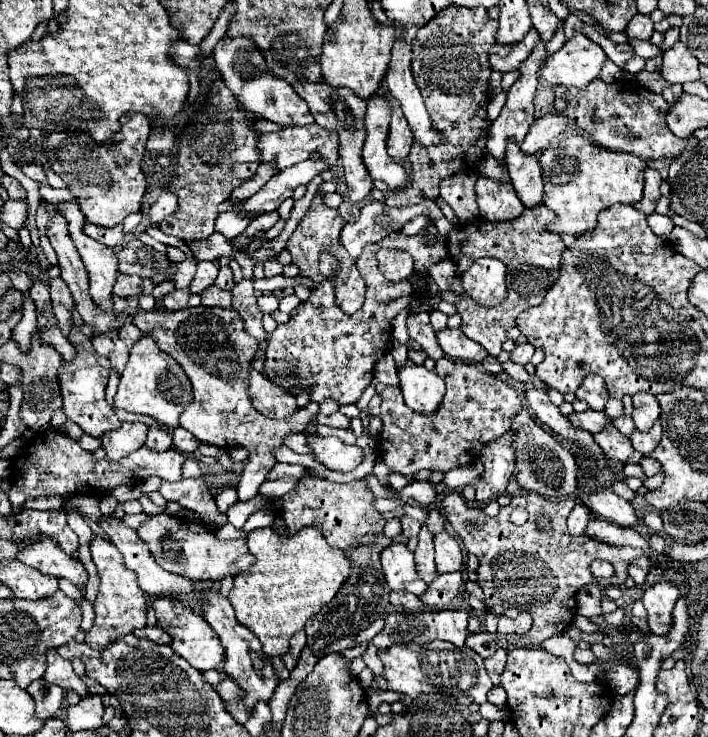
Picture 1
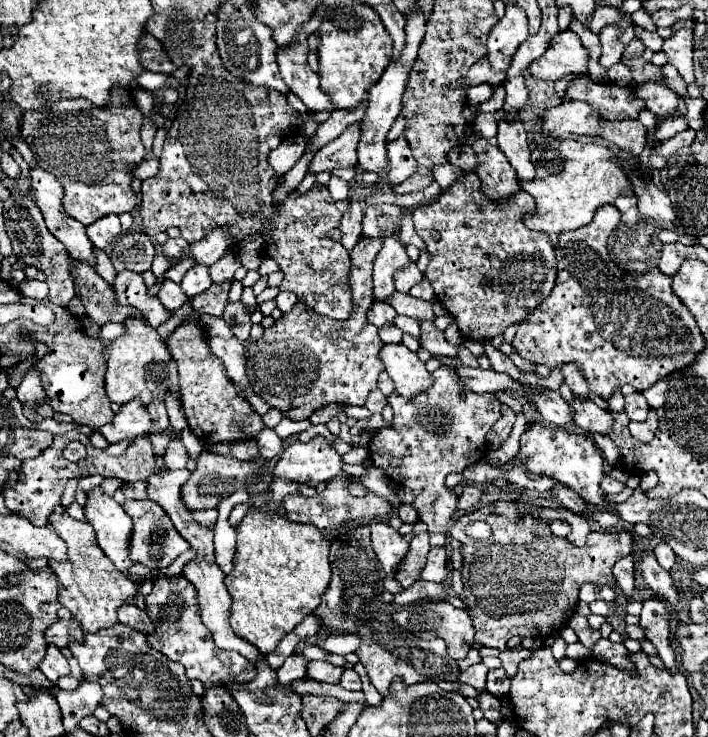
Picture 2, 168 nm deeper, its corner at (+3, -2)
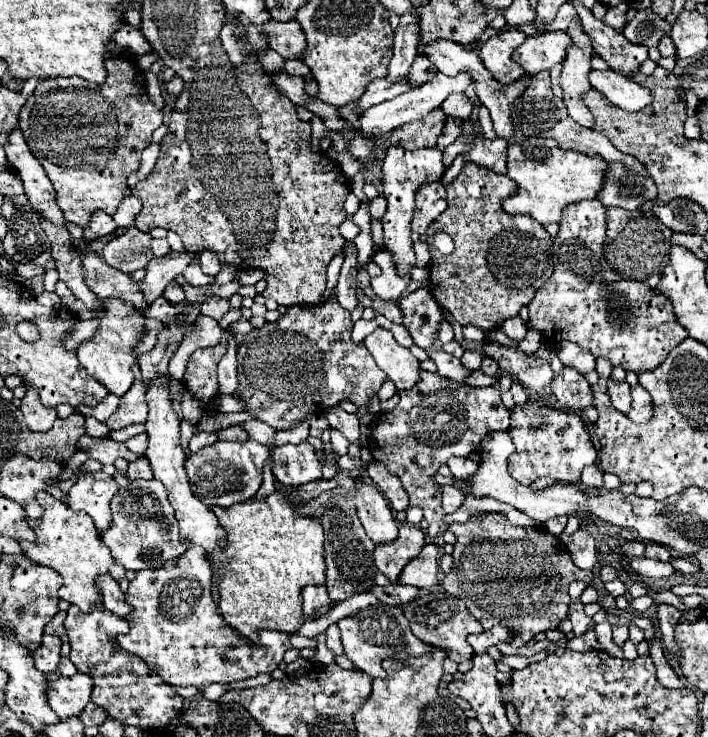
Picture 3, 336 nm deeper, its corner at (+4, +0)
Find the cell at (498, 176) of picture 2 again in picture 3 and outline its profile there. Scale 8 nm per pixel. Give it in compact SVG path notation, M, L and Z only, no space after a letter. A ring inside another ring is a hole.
M478 135L474 139L472 149L468 151L468 157L472 163L490 169L498 175L506 175L506 147L508 143L500 137L496 139L486 139L484 135Z

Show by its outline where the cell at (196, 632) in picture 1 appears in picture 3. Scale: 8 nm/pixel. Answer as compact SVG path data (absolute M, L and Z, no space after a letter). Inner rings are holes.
M186 551L158 569L138 571L126 591L126 601L134 607L134 611L128 615L130 633L118 635L118 643L124 647L124 651L142 657L150 665L156 665L162 679L170 685L208 687L210 683L234 683L260 673L272 673L282 663L284 653L292 649L290 633L284 631L260 631L260 647L246 647L244 641L238 639L238 633L216 613L216 605L210 595L210 577L212 569L210 563L202 559L202 551Z

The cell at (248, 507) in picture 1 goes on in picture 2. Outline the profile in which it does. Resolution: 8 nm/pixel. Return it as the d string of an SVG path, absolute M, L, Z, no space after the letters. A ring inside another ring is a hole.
M315 437L309 443L291 443L281 453L275 465L275 475L315 487L321 481L331 481L341 475L341 465L343 461L331 449L329 441L323 437Z

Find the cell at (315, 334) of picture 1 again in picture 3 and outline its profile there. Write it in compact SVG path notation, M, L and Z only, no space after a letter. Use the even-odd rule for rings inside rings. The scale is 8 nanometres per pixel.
M332 289L330 299L324 301L322 305L318 305L318 307L288 307L288 311L286 311L278 321L266 323L264 327L252 329L248 335L244 335L242 341L240 341L240 345L238 345L238 381L240 381L240 385L238 385L238 393L236 393L236 395L246 403L246 411L250 411L252 415L256 415L260 421L272 425L274 429L288 429L288 427L292 427L296 421L304 421L310 413L318 413L318 411L322 411L322 409L330 409L330 407L338 405L342 399L352 401L356 407L366 407L366 405L370 403L370 399L376 397L376 393L380 391L382 383L386 381L386 373L382 373L382 371L378 369L378 365L374 363L372 355L366 351L364 343L354 345L354 341L352 341L352 337L350 337L350 335L352 335L352 325L354 325L354 323L352 323L350 313L338 303L336 293L334 293L334 289Z

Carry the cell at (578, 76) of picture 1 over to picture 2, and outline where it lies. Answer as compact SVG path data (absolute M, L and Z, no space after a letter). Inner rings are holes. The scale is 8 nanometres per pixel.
M571 29L557 33L549 45L543 57L535 59L527 71L535 79L545 81L557 81L565 75L585 75L587 73L587 49L583 47L577 33Z

